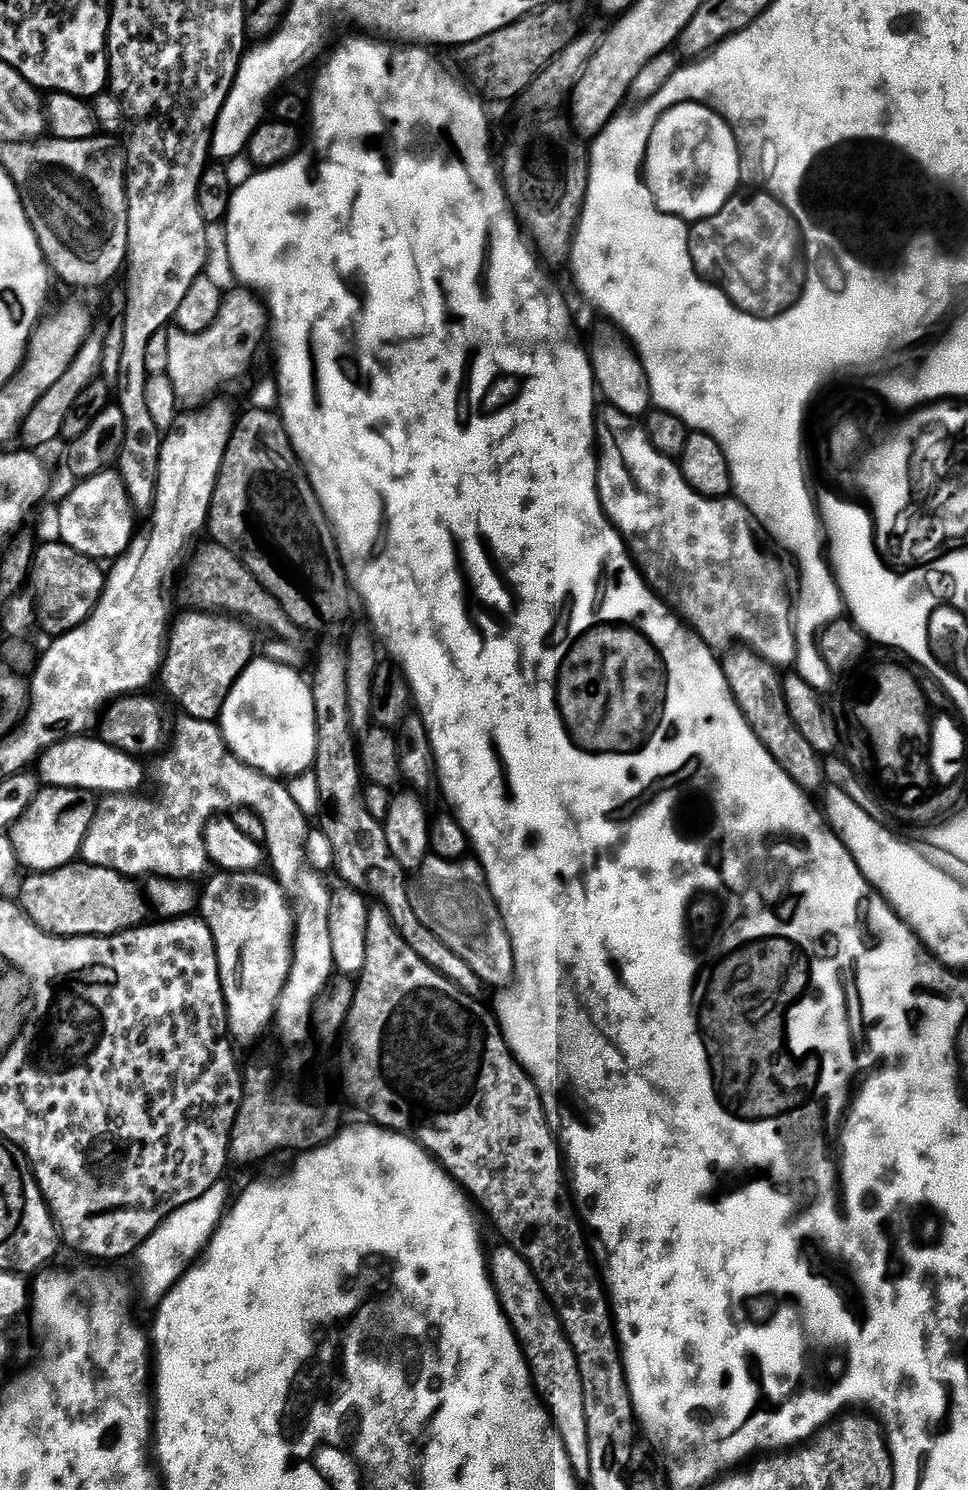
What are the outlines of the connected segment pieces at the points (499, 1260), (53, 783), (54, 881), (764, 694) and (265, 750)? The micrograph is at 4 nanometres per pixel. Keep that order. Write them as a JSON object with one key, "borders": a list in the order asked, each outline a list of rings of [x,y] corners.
{"borders":[[[[503,1246],[490,1256],[490,1275],[492,1285],[496,1287],[496,1297],[500,1300],[500,1308],[504,1311],[504,1317],[510,1322],[510,1326],[516,1335],[516,1341],[520,1349],[524,1351],[524,1361],[528,1369],[532,1371],[532,1383],[536,1385],[537,1393],[544,1401],[544,1407],[548,1409],[548,1415],[552,1417],[552,1423],[556,1425],[558,1434],[566,1446],[566,1452],[572,1462],[572,1471],[577,1474],[587,1473],[590,1466],[590,1446],[586,1434],[586,1402],[582,1390],[582,1378],[578,1370],[578,1358],[570,1346],[568,1336],[560,1324],[555,1308],[548,1301],[547,1294],[542,1290],[538,1278],[532,1273],[523,1251],[511,1246]]],[[[81,734],[59,740],[45,748],[38,757],[38,776],[45,785],[54,788],[78,788],[89,794],[130,794],[144,780],[144,772],[128,752],[112,747],[101,738],[91,740],[91,735]]],[[[73,862],[73,863],[66,865],[65,868],[59,868],[59,870],[56,872],[32,872],[31,874],[28,874],[28,877],[26,877],[24,880],[24,885],[22,885],[20,888],[20,897],[18,897],[18,903],[19,903],[20,907],[23,908],[25,916],[30,917],[30,919],[35,924],[37,924],[37,926],[39,928],[41,928],[44,932],[51,932],[53,936],[66,936],[66,937],[69,937],[69,936],[114,936],[114,935],[116,935],[117,932],[125,932],[125,930],[128,928],[139,928],[139,927],[141,927],[141,925],[143,925],[145,923],[145,920],[146,920],[146,917],[144,917],[145,905],[142,903],[142,900],[141,900],[142,905],[140,905],[140,900],[138,897],[136,897],[135,890],[132,889],[129,884],[131,884],[131,883],[129,882],[129,879],[126,876],[120,875],[119,873],[117,873],[113,869],[101,868],[98,865],[87,864],[85,862]]],[[[740,646],[737,649],[737,652],[725,651],[725,656],[722,656],[722,667],[732,691],[732,699],[736,701],[746,722],[754,730],[762,746],[766,746],[774,762],[778,762],[778,766],[782,766],[782,770],[786,770],[786,774],[790,774],[790,778],[794,778],[796,785],[805,792],[819,793],[825,783],[822,756],[806,742],[788,713],[781,674],[776,673],[779,671],[751,648]]],[[[265,658],[253,659],[236,679],[218,717],[228,749],[262,774],[293,778],[316,762],[316,719],[312,685],[299,671]]]]}

